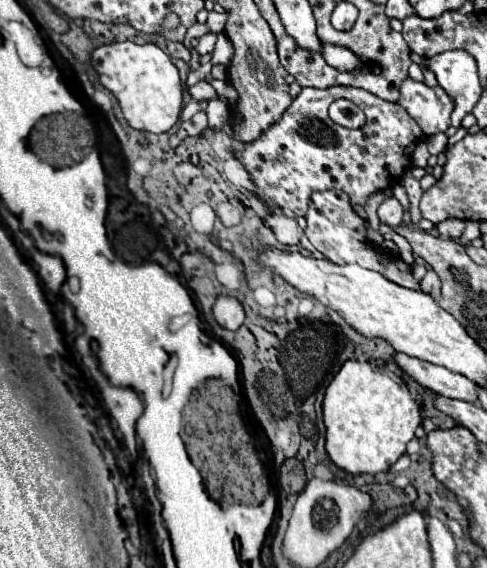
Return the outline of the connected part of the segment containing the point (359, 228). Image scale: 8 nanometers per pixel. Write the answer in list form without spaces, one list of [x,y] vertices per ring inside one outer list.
[[[324,190],[314,192],[310,196],[308,212],[306,212],[306,238],[312,242],[312,246],[330,262],[334,264],[360,264],[368,270],[376,270],[382,276],[386,276],[390,282],[408,288],[408,290],[420,290],[420,280],[412,276],[412,268],[398,256],[388,254],[380,248],[374,248],[366,238],[366,222],[352,210],[350,198],[344,190]]]

